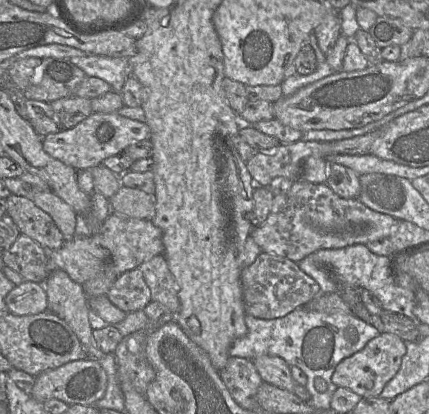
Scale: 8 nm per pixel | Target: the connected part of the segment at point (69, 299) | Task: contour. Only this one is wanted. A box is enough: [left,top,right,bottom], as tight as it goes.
[43,270,104,360]

